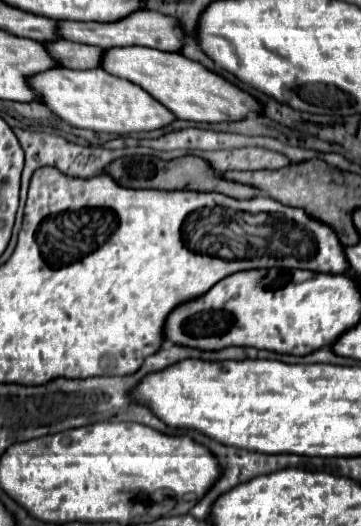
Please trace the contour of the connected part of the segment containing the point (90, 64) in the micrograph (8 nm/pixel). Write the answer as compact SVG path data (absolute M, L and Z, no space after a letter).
M60 39L60 41L54 41L54 43L46 43L46 49L50 51L50 55L56 61L60 61L68 69L96 69L96 67L102 67L104 49L100 51L98 47L92 47L92 45Z

